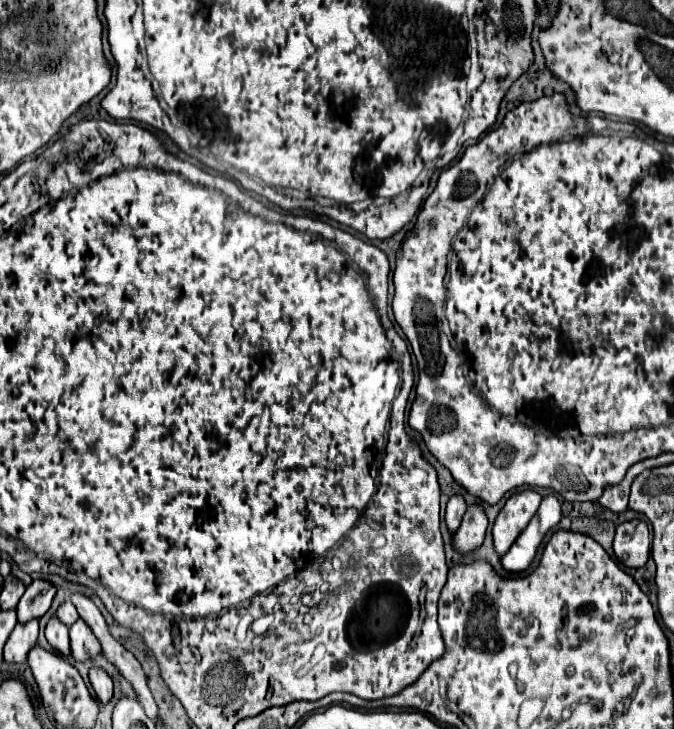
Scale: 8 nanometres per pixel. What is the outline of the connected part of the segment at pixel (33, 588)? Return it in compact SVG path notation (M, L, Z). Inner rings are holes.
M42 579L32 581L18 603L18 609L16 609L18 623L28 623L32 619L40 619L50 609L54 593L56 593L56 587L52 583L42 581Z

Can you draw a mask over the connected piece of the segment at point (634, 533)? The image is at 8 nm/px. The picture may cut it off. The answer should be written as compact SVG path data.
M626 521L616 527L616 559L624 567L644 567L650 557L650 531L644 521Z

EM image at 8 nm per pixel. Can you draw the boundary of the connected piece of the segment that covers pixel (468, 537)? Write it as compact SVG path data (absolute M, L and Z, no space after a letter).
M470 505L462 519L462 525L454 533L454 539L452 539L454 551L462 555L476 551L484 541L486 527L488 527L488 519L484 515L484 509L480 505Z

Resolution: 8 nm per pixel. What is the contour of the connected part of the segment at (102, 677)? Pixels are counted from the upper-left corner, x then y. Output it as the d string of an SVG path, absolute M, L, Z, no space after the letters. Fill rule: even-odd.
M90 669L90 683L94 687L94 693L100 703L108 703L114 695L112 679L102 669Z

